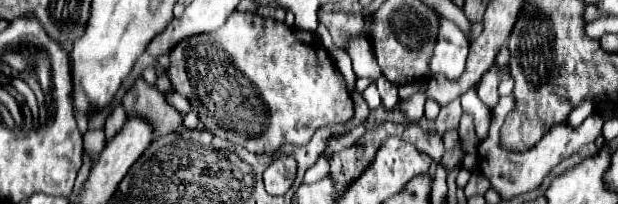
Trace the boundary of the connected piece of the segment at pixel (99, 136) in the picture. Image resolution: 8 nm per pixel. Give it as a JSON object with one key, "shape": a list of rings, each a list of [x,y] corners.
{"shape":[[[89,130],[85,136],[83,136],[83,150],[85,150],[85,154],[93,160],[95,156],[99,156],[99,152],[103,150],[103,146],[105,146],[105,132],[103,130]]]}

